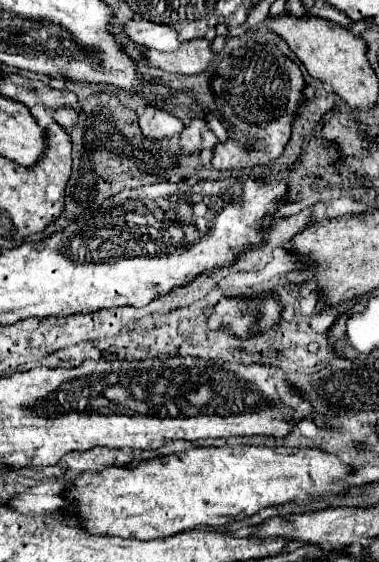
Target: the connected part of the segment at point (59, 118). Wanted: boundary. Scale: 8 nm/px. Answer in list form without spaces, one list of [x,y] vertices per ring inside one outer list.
[[[57,108],[55,112],[53,112],[53,120],[59,124],[59,126],[63,126],[65,130],[69,130],[69,128],[73,128],[73,124],[77,122],[77,112],[73,110],[73,108]]]

